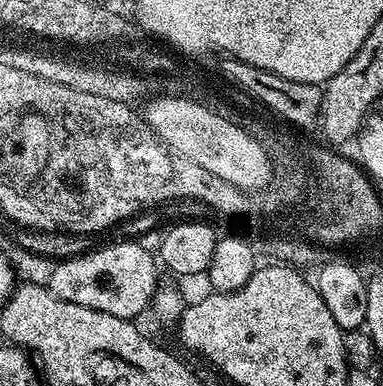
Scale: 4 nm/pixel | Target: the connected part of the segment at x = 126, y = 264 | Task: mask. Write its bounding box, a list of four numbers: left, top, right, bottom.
[48,244,160,320]

